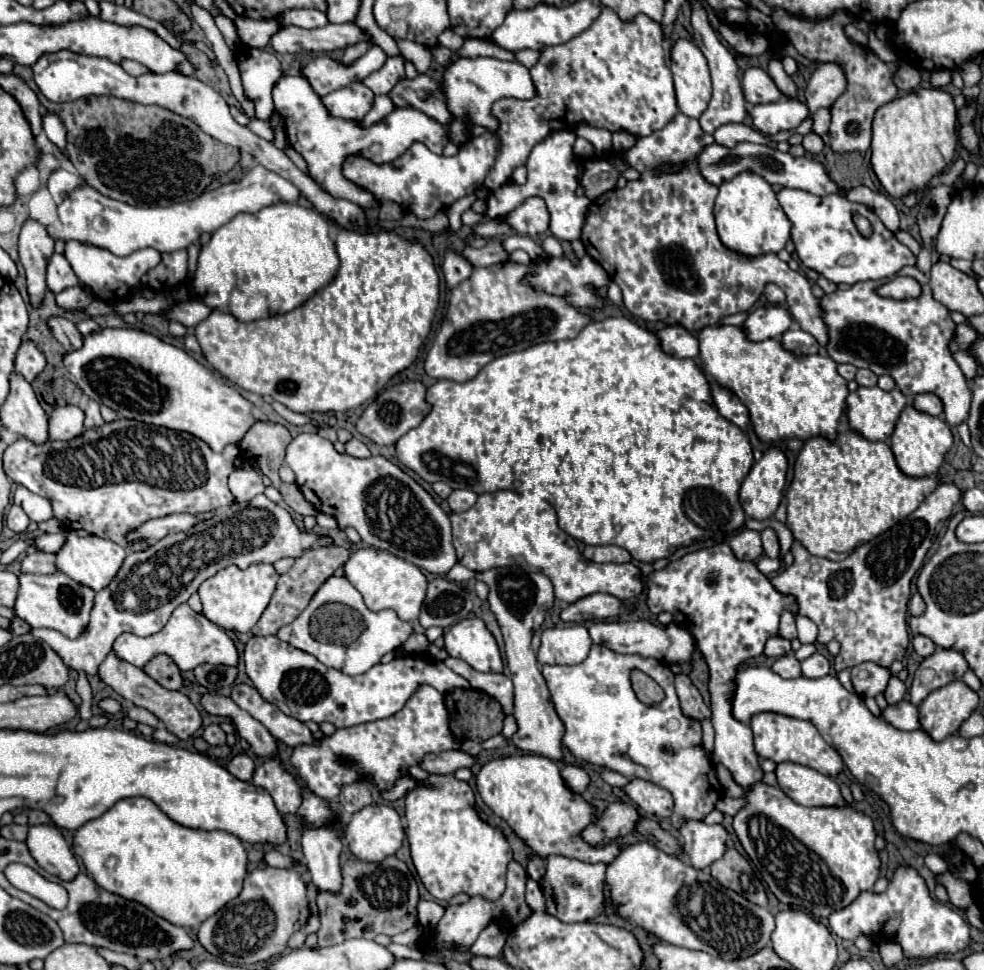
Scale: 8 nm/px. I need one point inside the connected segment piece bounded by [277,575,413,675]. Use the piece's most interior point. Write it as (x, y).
(337, 628)

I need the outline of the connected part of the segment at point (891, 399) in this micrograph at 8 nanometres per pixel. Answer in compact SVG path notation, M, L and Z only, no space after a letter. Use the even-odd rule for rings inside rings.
M859 387L847 397L849 425L869 441L887 441L905 405L907 397L897 387L893 391Z

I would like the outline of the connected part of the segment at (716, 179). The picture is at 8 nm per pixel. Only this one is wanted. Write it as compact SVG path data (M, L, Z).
M739 143L735 149L727 149L723 145L709 145L703 149L703 153L699 155L699 171L701 175L713 183L713 185L721 185L721 181L729 181L735 175L739 175L741 171L751 169L753 173L765 177L765 181L769 181L771 185L781 185L781 187L789 187L789 189L801 189L801 191L809 191L813 195L825 197L831 193L839 193L839 195L847 195L847 191L843 187L839 187L825 171L825 167L813 159L813 157L793 157L791 153L781 153L777 149L771 149L769 145L755 145L755 143Z

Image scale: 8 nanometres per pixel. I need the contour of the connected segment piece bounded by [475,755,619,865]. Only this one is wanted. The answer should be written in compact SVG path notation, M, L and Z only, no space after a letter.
M515 755L515 757L499 757L499 759L493 759L489 763L485 763L477 777L477 791L483 799L483 803L501 819L505 819L513 829L515 833L541 857L547 857L547 855L565 855L565 857L571 857L571 859L581 859L585 863L605 863L609 865L617 855L619 855L619 847L617 843L611 843L607 847L591 847L587 845L585 841L581 841L577 835L581 833L583 827L587 827L595 817L593 817L593 807L581 797L581 795L575 795L571 793L563 779L561 779L560 765L543 757L543 755Z

